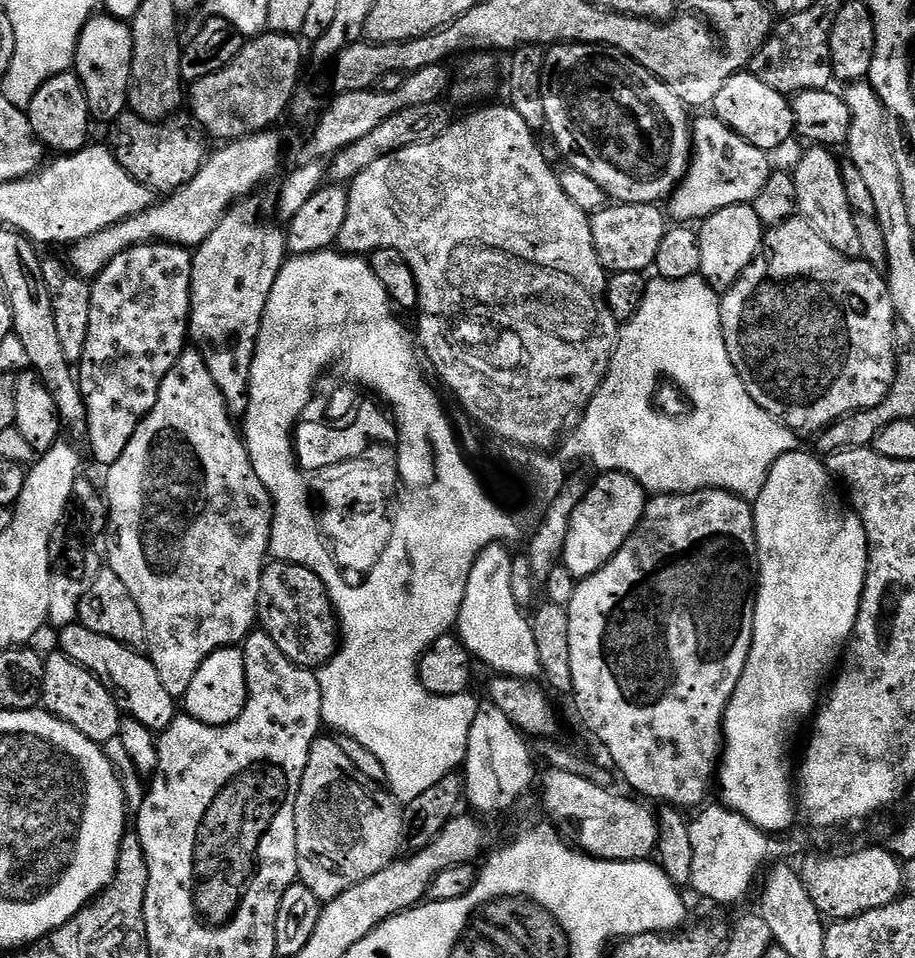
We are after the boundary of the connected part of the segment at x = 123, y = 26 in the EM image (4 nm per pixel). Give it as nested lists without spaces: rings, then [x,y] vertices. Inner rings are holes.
[[[96,14],[87,26],[80,31],[80,41],[76,43],[74,71],[86,90],[86,102],[91,119],[111,122],[117,120],[128,108],[128,79],[132,65],[132,30],[123,20],[117,20],[109,14]]]

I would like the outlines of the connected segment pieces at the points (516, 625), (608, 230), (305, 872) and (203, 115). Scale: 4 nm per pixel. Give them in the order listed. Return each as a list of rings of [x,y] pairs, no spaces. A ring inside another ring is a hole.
[[[491,544],[476,555],[476,561],[470,570],[470,578],[466,582],[466,590],[462,598],[458,635],[473,657],[479,663],[481,660],[482,663],[489,664],[493,668],[491,670],[493,673],[536,678],[541,675],[538,646],[534,646],[534,634],[529,617],[518,606],[518,602],[514,602],[514,593],[510,591],[510,566],[513,553],[507,552],[506,549],[504,544]]]
[[[612,202],[601,212],[591,213],[590,219],[594,250],[598,250],[598,258],[605,272],[647,273],[655,265],[658,246],[662,246],[662,238],[666,231],[666,212],[663,207],[654,204]]]
[[[321,735],[310,746],[310,758],[306,762],[302,786],[298,790],[294,806],[300,871],[298,880],[310,890],[314,890],[314,894],[321,902],[338,898],[338,894],[350,890],[350,886],[358,886],[358,882],[366,882],[366,878],[378,874],[378,870],[386,870],[386,866],[390,866],[398,859],[406,844],[404,814],[396,797],[384,784],[376,784],[361,774],[354,766],[354,762],[346,758],[339,739],[327,735]]]
[[[265,31],[249,39],[230,66],[222,66],[218,74],[206,74],[206,78],[191,81],[190,112],[195,123],[211,139],[213,136],[220,140],[216,142],[241,140],[244,136],[269,131],[273,127],[272,123],[283,112],[289,111],[292,97],[301,83],[300,63],[304,56],[306,60],[306,52],[300,49],[299,43],[301,41],[295,36]]]

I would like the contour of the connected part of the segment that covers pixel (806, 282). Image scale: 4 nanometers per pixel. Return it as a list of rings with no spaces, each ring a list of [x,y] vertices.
[[[793,218],[767,229],[764,247],[760,249],[754,262],[750,266],[746,266],[746,270],[738,278],[738,282],[734,282],[734,286],[723,293],[720,302],[720,321],[724,331],[726,350],[730,354],[730,362],[734,362],[738,374],[744,377],[744,385],[750,398],[754,398],[754,402],[758,402],[758,406],[762,410],[766,410],[770,415],[782,421],[791,432],[819,434],[829,424],[844,416],[878,406],[878,402],[882,402],[882,398],[886,398],[886,394],[890,394],[890,386],[896,377],[898,363],[898,351],[896,352],[896,348],[898,349],[896,339],[898,321],[885,273],[870,266],[863,258],[844,256],[838,250],[834,250],[834,246],[830,246],[830,242],[826,242],[826,238],[822,238],[822,234],[818,234],[818,230],[814,230],[814,226],[808,220]]]

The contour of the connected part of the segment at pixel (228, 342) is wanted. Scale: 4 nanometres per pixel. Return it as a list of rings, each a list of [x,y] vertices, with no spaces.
[[[260,194],[237,200],[214,226],[214,234],[192,252],[190,340],[195,351],[204,355],[229,413],[236,418],[248,413],[252,363],[266,302],[270,302],[270,290],[280,280],[282,266],[290,256],[285,229],[270,215],[273,208],[273,201],[263,200]]]

